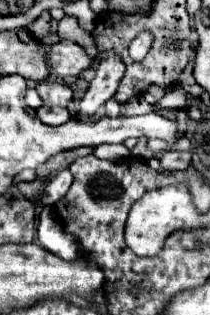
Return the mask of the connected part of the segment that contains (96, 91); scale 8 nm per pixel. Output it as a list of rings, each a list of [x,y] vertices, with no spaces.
[[[102,52],[102,54],[98,54],[98,60],[100,60],[100,64],[98,64],[96,76],[90,82],[88,92],[80,100],[82,110],[86,110],[86,116],[94,116],[96,112],[100,112],[104,102],[116,94],[118,84],[126,70],[126,66],[118,54]]]

